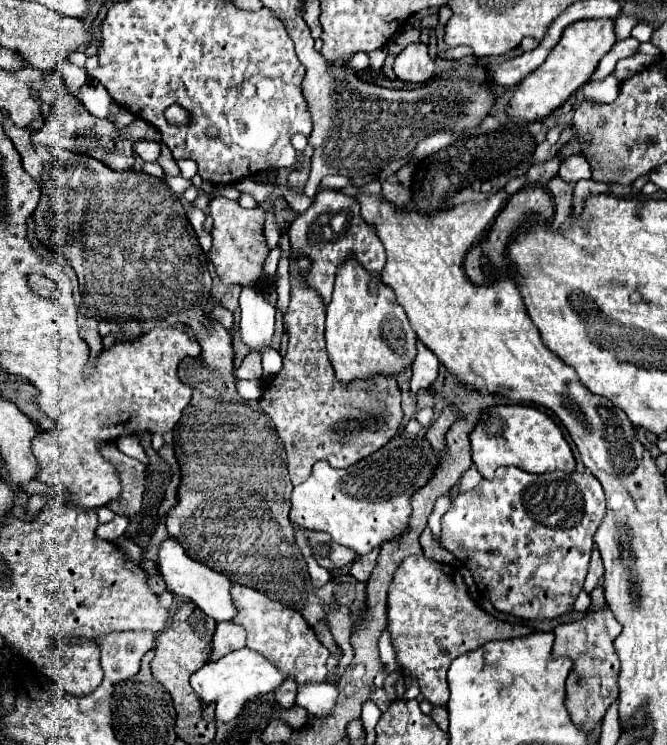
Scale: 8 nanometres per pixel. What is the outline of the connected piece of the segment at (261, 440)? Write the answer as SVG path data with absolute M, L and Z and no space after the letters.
M228 339L228 355L184 359L178 375L194 389L194 407L200 411L182 415L174 429L182 483L178 505L166 517L168 533L194 561L228 575L232 583L262 591L270 599L300 611L308 625L324 621L338 647L342 647L344 655L338 665L338 675L342 675L354 657L350 633L358 609L364 607L366 583L342 575L338 581L330 579L324 587L312 587L288 519L292 483L286 471L286 451L260 403L244 401L236 391L232 339Z

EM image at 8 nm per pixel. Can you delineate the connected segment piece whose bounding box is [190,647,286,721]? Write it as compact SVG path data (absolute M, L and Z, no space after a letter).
M244 647L244 649L238 649L238 651L224 655L218 661L210 661L204 667L200 667L192 675L190 683L204 705L216 703L216 719L232 721L242 711L246 701L250 701L256 695L276 691L284 683L284 679L286 679L286 675L270 659L266 659L258 651Z

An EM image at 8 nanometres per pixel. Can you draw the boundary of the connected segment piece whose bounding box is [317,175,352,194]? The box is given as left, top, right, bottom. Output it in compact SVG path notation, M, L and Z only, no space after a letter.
M329 175L322 179L317 190L317 194L322 188L340 189L349 185L352 185L351 178L340 175Z

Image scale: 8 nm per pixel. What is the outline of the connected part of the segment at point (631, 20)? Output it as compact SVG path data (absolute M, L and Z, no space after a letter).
M618 15L618 19L616 19L616 35L618 35L618 39L622 41L622 39L626 39L626 37L630 37L630 31L636 27L636 23L638 23L640 19L638 17L634 17L634 15Z

